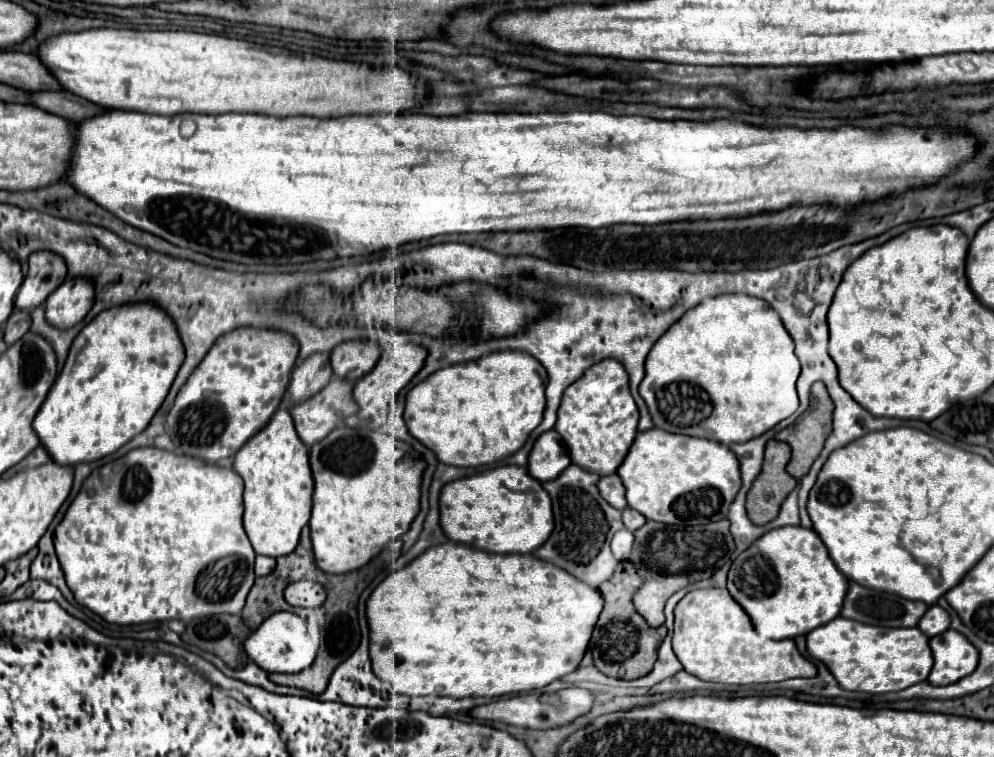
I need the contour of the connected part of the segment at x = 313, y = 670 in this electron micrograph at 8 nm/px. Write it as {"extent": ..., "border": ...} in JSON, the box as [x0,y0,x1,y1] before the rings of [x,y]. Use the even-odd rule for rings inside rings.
{"extent":[268,662,330,694],"border":[[[314,662],[310,668],[298,674],[268,674],[268,678],[282,686],[294,686],[312,694],[322,694],[326,690],[330,674],[320,674],[320,664]]]}

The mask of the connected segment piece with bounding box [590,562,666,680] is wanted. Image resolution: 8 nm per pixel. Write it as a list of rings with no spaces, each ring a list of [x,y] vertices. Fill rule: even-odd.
[[[620,562],[614,574],[600,584],[600,592],[604,596],[604,610],[590,638],[590,652],[594,658],[594,666],[606,676],[624,678],[624,680],[646,676],[656,662],[658,644],[666,636],[666,626],[660,628],[648,626],[646,620],[632,606],[632,594],[638,590],[640,584],[642,580],[634,572],[634,564],[630,562]]]

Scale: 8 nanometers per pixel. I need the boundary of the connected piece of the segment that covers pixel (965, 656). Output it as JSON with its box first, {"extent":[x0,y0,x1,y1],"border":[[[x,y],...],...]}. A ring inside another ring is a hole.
{"extent":[928,630,978,686],"border":[[[946,630],[930,638],[934,668],[928,682],[934,686],[948,686],[974,672],[978,664],[978,650],[956,630]]]}

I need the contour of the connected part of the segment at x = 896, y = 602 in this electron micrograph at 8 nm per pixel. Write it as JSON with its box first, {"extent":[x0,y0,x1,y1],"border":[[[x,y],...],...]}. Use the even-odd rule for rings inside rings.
{"extent":[840,582,928,628],"border":[[[850,582],[840,616],[884,628],[914,628],[928,610],[924,602],[864,588]]]}

